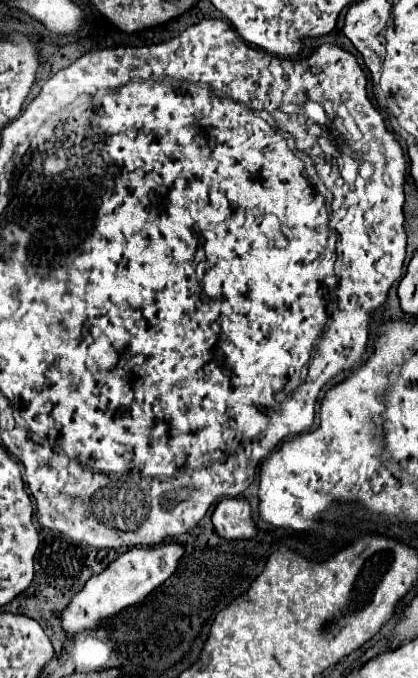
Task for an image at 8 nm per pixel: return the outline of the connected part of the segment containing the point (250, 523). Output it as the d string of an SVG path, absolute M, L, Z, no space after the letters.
M222 499L212 513L212 523L218 537L228 541L252 539L258 533L250 501L246 499Z

